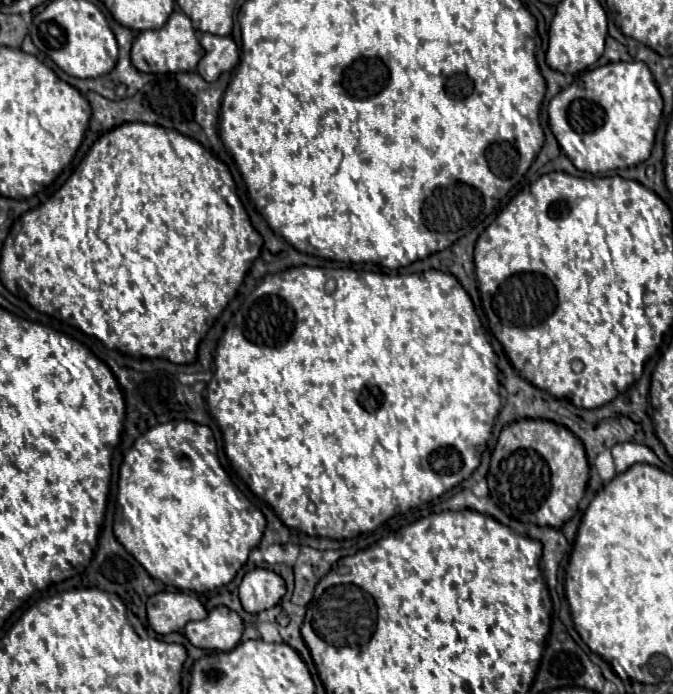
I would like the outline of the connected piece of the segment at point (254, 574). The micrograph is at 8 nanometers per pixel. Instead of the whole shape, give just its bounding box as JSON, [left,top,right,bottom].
[238,568,286,614]

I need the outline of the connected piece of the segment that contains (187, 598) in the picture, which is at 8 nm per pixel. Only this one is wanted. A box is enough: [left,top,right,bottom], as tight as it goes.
[146,592,208,634]

